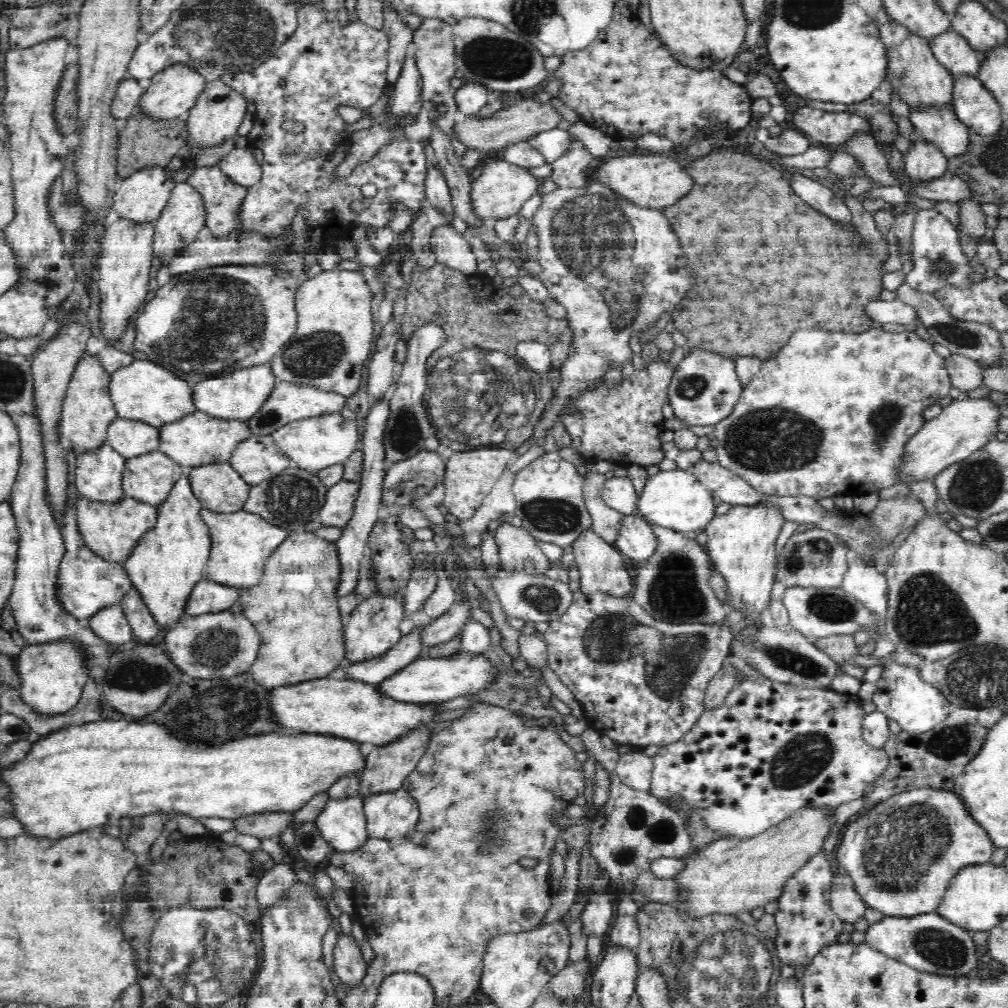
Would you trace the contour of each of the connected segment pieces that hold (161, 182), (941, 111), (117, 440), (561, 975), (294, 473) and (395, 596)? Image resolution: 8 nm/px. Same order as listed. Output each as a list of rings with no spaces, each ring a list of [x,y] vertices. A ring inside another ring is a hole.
[[[144,165],[118,186],[113,209],[134,223],[156,222],[174,188],[165,165]]]
[[[950,103],[916,105],[910,108],[909,118],[916,135],[933,144],[946,158],[966,154],[971,130],[957,117]]]
[[[117,416],[110,422],[107,442],[126,459],[157,450],[161,429],[132,417]]]
[[[586,962],[568,964],[548,980],[548,988],[554,994],[560,994],[566,1002],[570,1002],[576,998],[570,994],[582,994],[584,992],[586,976],[588,976],[588,964]]]
[[[292,465],[272,479],[251,485],[243,510],[264,517],[270,524],[294,530],[318,519],[319,510],[324,506],[328,487],[320,481],[318,474]]]
[[[394,591],[384,595],[379,592],[374,599],[362,601],[352,611],[344,625],[346,637],[346,658],[347,663],[364,663],[388,652],[390,648],[400,642],[400,622],[406,617],[405,603],[401,599],[400,591]]]

